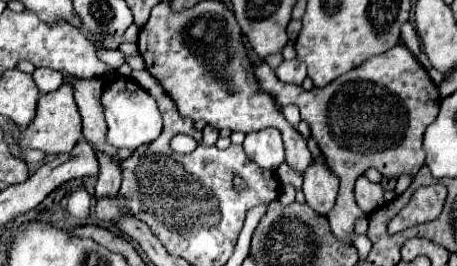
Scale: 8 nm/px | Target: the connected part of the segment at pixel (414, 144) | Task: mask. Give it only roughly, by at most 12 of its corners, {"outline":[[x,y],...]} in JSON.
{"outline":[[405,44],[323,88],[259,86],[295,104],[341,178],[327,218],[349,242],[369,168],[415,176],[441,104]]}

